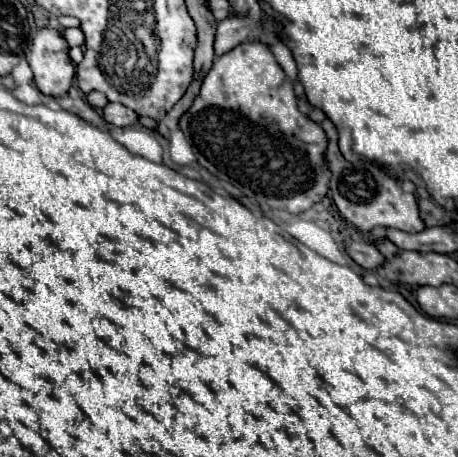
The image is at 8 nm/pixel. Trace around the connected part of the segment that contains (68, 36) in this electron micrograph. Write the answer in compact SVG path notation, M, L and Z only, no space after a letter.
M59 28L63 32L63 38L67 40L69 46L81 46L83 44L83 32L79 28Z

